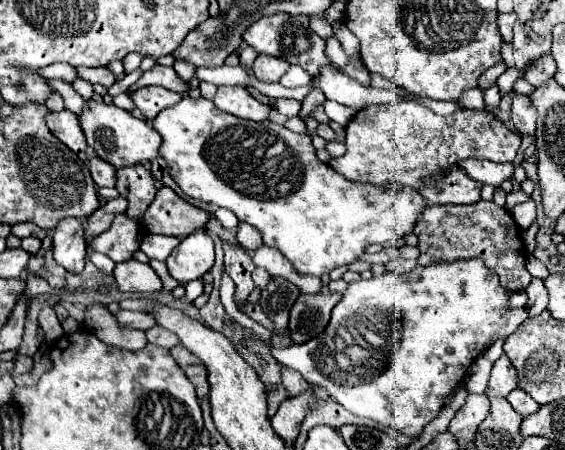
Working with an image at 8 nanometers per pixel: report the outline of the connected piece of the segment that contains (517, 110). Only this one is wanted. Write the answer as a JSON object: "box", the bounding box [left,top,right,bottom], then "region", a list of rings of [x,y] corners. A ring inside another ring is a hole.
{"box":[512,92,536,136],"region":[[[512,92],[512,124],[520,130],[520,134],[534,136],[536,128],[536,108],[530,100],[530,96]]]}

